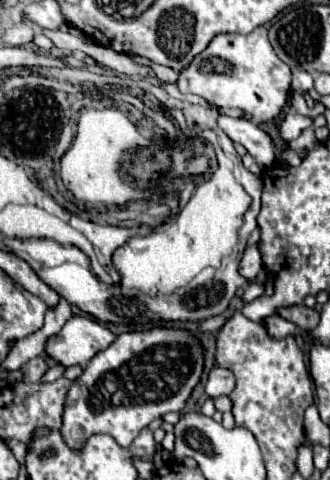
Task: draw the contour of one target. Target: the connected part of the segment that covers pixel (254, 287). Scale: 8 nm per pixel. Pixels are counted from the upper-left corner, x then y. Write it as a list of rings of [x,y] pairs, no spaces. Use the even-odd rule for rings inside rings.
[[[249,283],[249,287],[243,291],[243,301],[249,303],[249,301],[257,299],[259,295],[263,295],[263,293],[265,293],[265,285],[261,285],[261,283]]]

